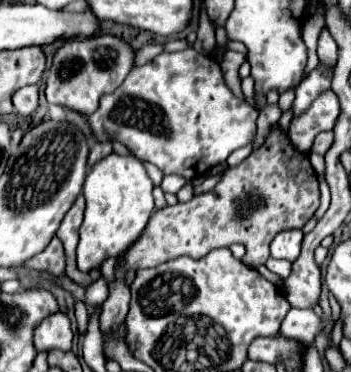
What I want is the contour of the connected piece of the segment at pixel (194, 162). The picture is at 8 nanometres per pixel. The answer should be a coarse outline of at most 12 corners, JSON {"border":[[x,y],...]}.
{"border":[[189,48],[133,68],[89,124],[193,180],[257,108]]}

